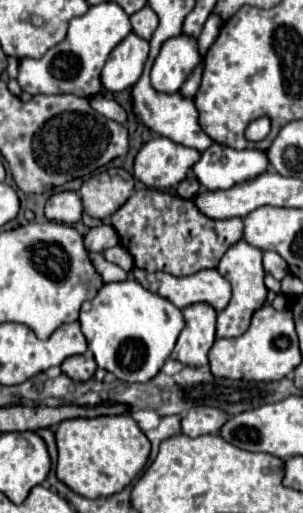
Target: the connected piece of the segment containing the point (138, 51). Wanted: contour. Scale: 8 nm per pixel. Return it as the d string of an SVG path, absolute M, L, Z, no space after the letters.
M129 33L109 55L103 73L101 83L107 91L119 93L137 83L137 79L143 73L143 65L149 55L149 43L135 33Z

